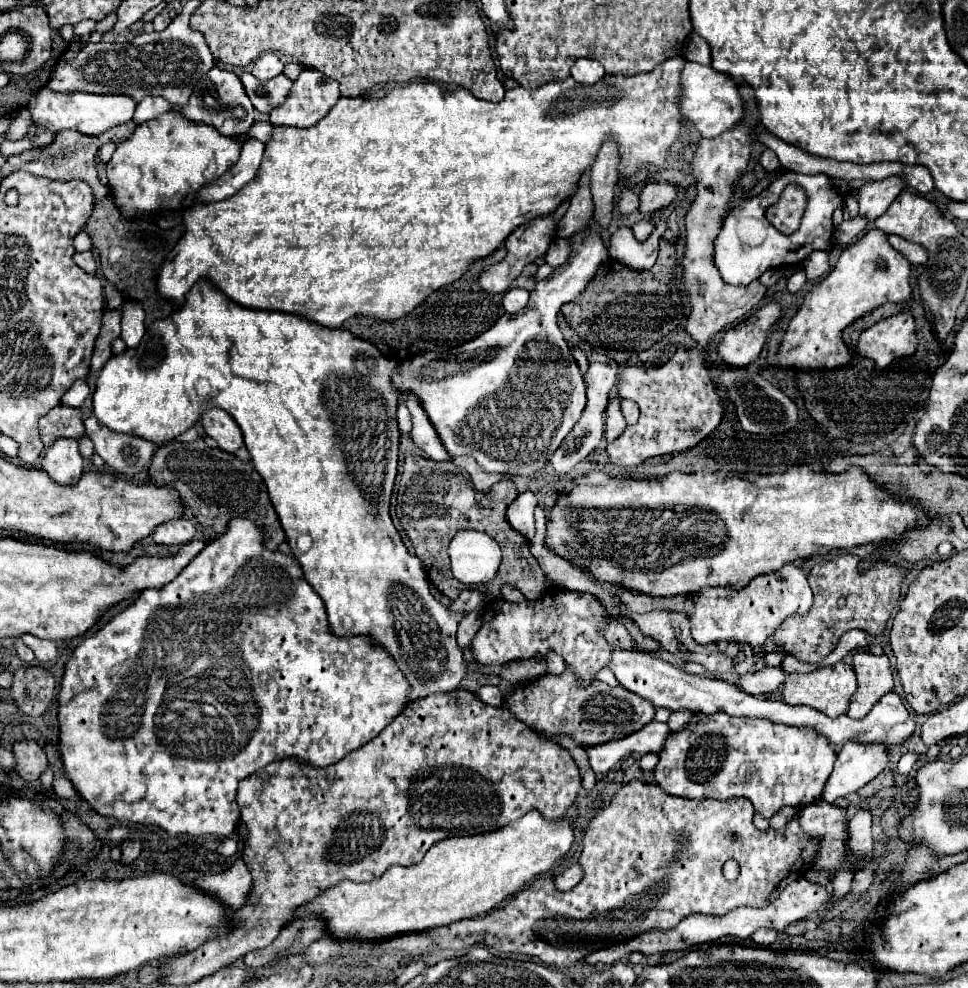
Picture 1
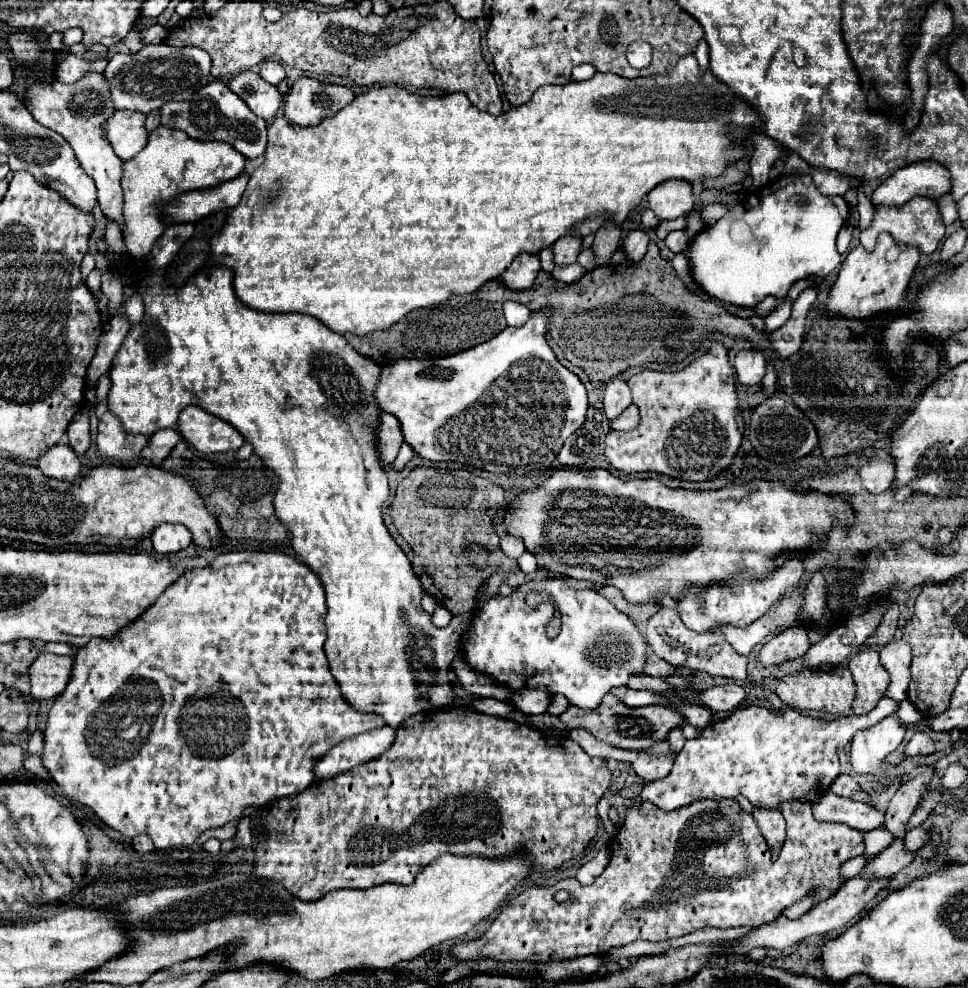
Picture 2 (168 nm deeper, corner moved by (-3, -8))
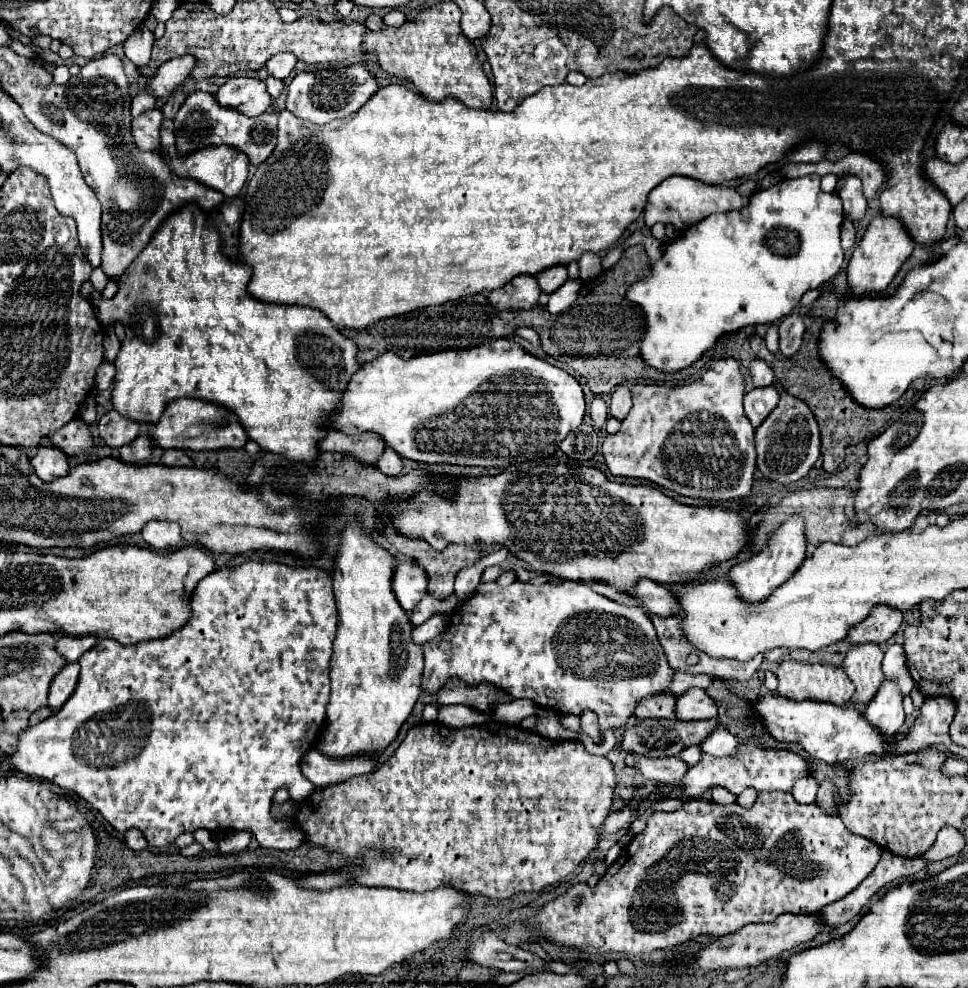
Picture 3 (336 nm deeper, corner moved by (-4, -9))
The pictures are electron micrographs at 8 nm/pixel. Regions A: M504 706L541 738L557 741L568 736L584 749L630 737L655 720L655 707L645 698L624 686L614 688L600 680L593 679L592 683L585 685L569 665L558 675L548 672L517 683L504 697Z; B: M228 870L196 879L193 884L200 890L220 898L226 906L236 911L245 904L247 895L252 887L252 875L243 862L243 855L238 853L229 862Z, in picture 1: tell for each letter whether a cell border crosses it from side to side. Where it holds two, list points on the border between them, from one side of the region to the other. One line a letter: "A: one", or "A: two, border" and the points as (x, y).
A: one
B: one

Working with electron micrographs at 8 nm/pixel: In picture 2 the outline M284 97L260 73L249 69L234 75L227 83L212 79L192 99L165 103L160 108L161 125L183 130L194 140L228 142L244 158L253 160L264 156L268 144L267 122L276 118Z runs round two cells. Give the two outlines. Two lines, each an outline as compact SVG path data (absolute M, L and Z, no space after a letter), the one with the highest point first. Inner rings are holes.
M250 69L234 75L227 82L227 86L231 92L246 102L254 114L266 122L276 118L283 105L285 96L277 91L277 87L269 84L260 73L252 72Z
M211 80L199 89L194 97L185 101L169 101L160 108L161 125L167 125L168 128L183 130L190 138L201 141L221 141L228 142L234 150L240 152L244 158L253 160L257 156L264 156L268 144L267 122L257 116L247 107L237 94L229 90L227 83Z

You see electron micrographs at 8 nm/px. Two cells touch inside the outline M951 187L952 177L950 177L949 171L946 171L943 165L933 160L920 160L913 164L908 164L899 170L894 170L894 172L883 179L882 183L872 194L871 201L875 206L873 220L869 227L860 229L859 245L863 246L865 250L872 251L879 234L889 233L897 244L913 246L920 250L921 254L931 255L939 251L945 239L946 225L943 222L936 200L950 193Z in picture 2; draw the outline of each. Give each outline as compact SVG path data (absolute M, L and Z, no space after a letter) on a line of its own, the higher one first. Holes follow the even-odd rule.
M920 160L888 174L872 194L872 203L901 206L915 197L937 200L951 192L952 177L943 165Z
M915 197L901 206L876 205L873 220L869 227L860 229L860 246L872 251L880 233L889 233L897 244L913 246L921 254L931 255L939 251L945 237L946 225L940 214L936 200L926 197Z

